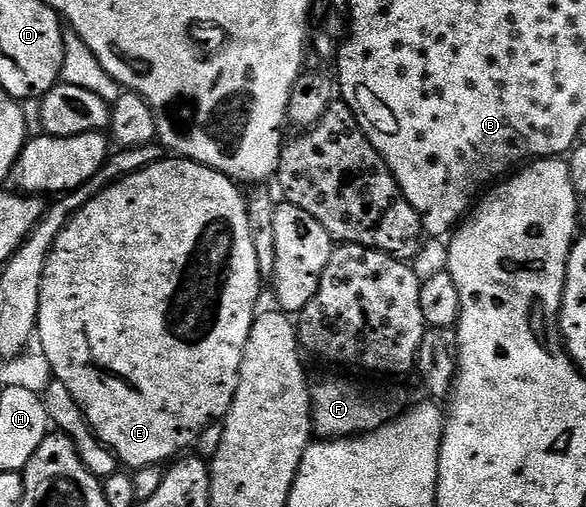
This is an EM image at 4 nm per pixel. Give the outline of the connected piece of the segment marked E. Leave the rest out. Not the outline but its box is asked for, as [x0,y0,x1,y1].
[36,157,264,464]

